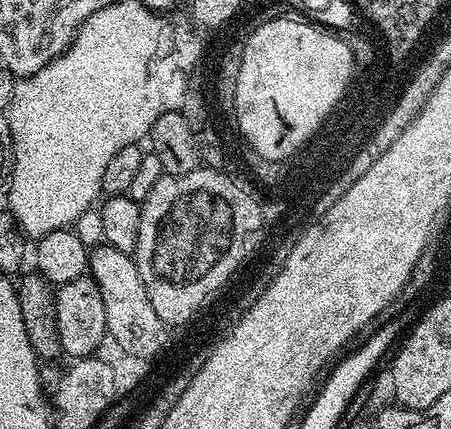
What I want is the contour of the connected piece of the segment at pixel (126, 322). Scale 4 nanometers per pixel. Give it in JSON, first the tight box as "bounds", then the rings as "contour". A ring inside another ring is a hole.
{"bounds":[88,243,164,354],"contour":[[[102,243],[90,252],[88,276],[92,277],[103,295],[103,307],[107,310],[107,327],[113,328],[113,332],[108,335],[112,344],[124,346],[124,349],[138,354],[156,352],[164,340],[164,334],[161,322],[157,321],[153,310],[149,308],[146,300],[147,287],[143,287],[136,260],[130,254]]]}

